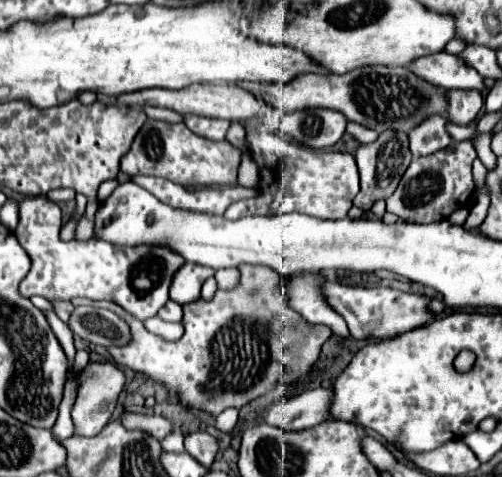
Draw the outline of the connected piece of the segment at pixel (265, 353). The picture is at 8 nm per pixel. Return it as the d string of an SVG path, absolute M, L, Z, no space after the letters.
M242 264L238 270L242 274L238 288L216 290L212 300L198 298L182 306L184 334L176 342L166 342L150 334L138 318L132 318L114 302L74 298L72 304L90 304L114 310L114 314L128 322L132 340L126 346L106 348L114 364L132 368L134 372L144 372L148 378L178 392L178 398L188 406L196 406L218 416L230 406L242 408L258 396L268 394L270 388L288 382L294 368L298 372L296 376L306 374L316 362L322 344L332 334L328 326L308 324L286 304L284 294L276 290L274 270L250 264Z

